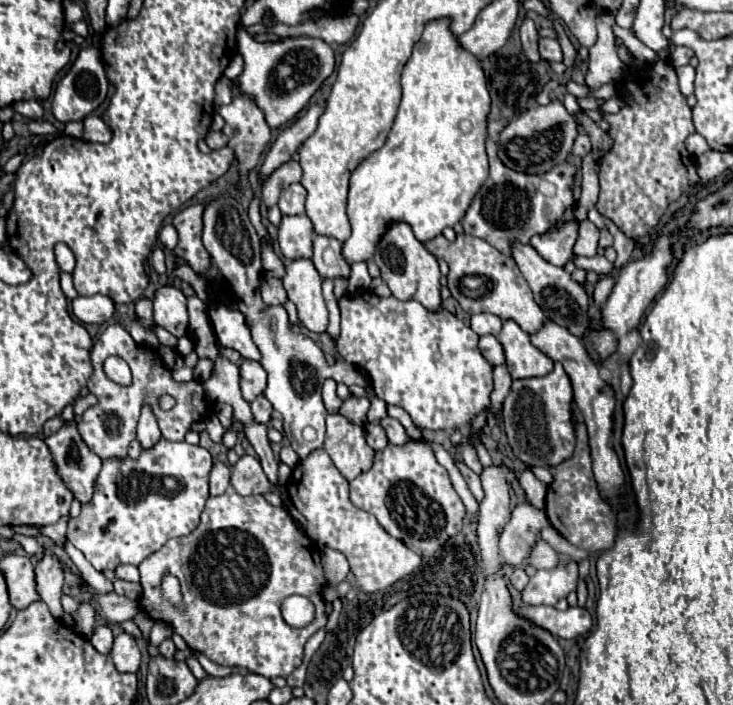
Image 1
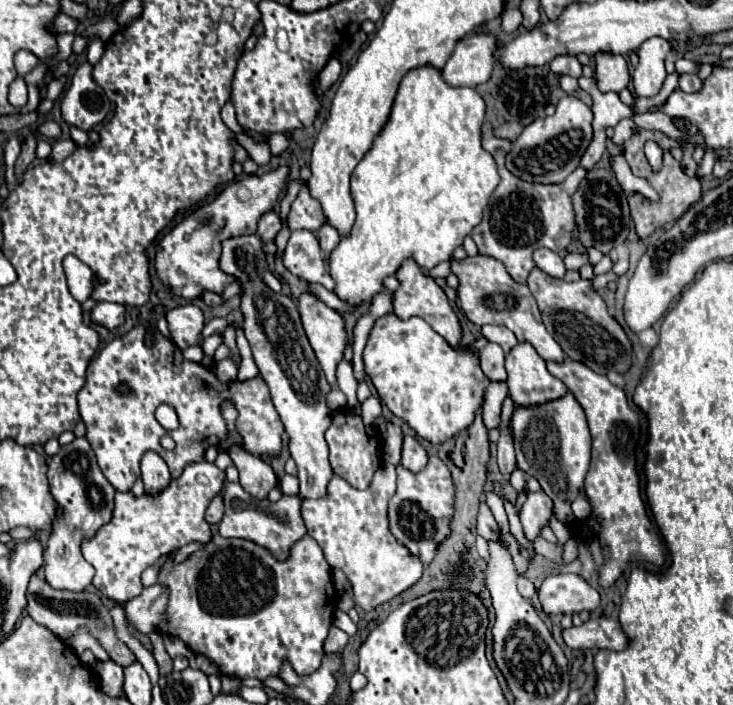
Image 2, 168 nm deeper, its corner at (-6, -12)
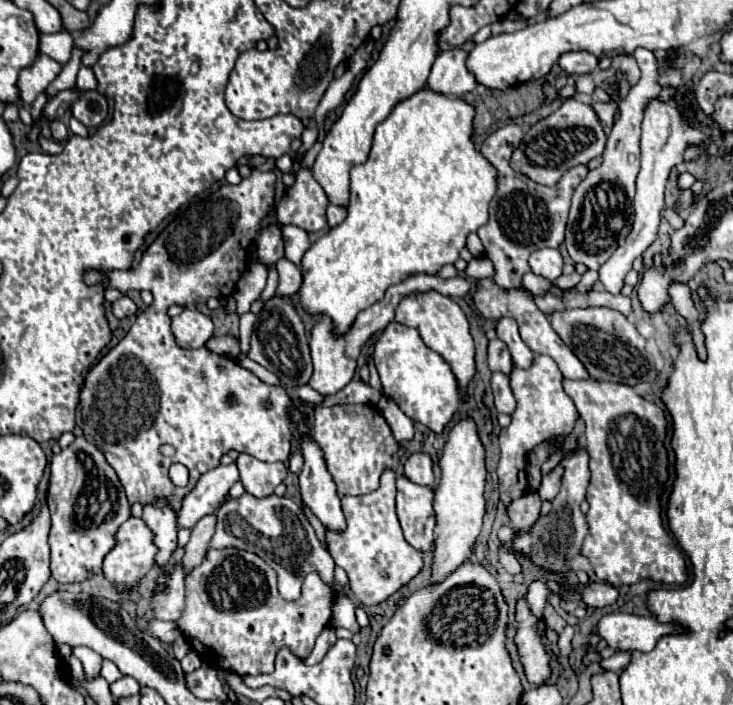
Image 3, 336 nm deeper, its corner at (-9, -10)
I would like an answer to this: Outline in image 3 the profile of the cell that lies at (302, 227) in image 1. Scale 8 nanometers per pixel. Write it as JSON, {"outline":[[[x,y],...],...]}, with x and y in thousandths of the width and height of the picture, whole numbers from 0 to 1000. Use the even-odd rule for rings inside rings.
{"outline":[[[383,321],[383,332],[389,343],[389,366],[408,377],[413,360],[419,357],[419,349],[424,349],[419,329],[408,326],[405,321]]]}

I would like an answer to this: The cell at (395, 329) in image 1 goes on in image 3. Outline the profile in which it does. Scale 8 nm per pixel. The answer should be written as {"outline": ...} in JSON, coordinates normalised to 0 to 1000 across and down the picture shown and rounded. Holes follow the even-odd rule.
{"outline":[[[533,457],[512,485],[509,508],[520,533],[523,559],[533,565],[561,596],[580,601],[591,613],[604,613],[629,573],[629,559],[610,513],[577,488],[572,471]]]}

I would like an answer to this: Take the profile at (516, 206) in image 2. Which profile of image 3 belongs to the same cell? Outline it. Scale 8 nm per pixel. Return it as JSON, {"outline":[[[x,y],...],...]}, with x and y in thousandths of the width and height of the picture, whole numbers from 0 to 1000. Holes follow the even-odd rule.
{"outline":[[[692,176],[675,184],[656,207],[659,224],[678,241],[678,272],[670,284],[667,315],[651,326],[651,335],[659,343],[662,363],[675,374],[675,403],[683,409],[708,409],[711,394],[722,386],[719,366],[724,357],[738,352],[763,352],[771,332],[774,304],[779,292],[779,275],[801,250],[801,235],[784,235],[774,241],[765,255],[746,267],[733,258],[724,258],[714,247],[705,247],[697,235],[697,218],[708,207],[714,184],[705,176]]]}

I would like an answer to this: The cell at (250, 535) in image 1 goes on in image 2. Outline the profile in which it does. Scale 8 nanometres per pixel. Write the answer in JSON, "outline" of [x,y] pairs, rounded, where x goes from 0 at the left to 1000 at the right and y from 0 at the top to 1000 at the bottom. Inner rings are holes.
{"outline":[[[289,743],[289,766],[284,772],[278,772],[270,783],[259,786],[251,797],[237,797],[237,786],[229,789],[229,794],[224,797],[224,803],[218,806],[216,811],[216,828],[224,831],[229,837],[229,862],[226,862],[226,874],[224,879],[218,882],[216,894],[221,899],[232,899],[232,902],[240,902],[246,908],[251,908],[256,913],[256,919],[267,928],[278,928],[281,933],[286,933],[303,956],[308,959],[322,959],[322,962],[355,962],[355,965],[363,965],[368,959],[379,959],[382,956],[382,948],[387,939],[393,939],[401,953],[407,959],[420,959],[426,956],[428,950],[437,948],[437,939],[442,933],[442,908],[447,902],[447,894],[450,894],[450,885],[453,885],[453,865],[456,865],[456,845],[458,845],[458,834],[453,828],[453,806],[447,803],[447,797],[442,794],[442,786],[437,780],[437,774],[431,772],[428,763],[423,763],[420,757],[409,766],[404,766],[398,774],[396,774],[396,783],[393,783],[393,791],[387,794],[379,794],[366,777],[344,769],[344,766],[333,766],[333,763],[306,763],[300,760],[297,755],[297,743]]]}

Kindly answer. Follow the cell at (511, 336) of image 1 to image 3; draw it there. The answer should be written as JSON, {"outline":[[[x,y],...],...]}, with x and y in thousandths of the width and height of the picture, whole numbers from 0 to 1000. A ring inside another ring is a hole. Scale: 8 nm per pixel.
{"outline":[[[730,505],[730,513],[719,525],[703,522],[697,528],[697,550],[705,565],[705,582],[700,584],[700,596],[692,607],[683,610],[681,633],[683,633],[683,650],[681,650],[681,704],[689,721],[719,698],[719,644],[741,630],[741,627],[760,627],[771,621],[790,593],[784,573],[768,553],[768,530],[763,528],[760,516],[749,505]]]}

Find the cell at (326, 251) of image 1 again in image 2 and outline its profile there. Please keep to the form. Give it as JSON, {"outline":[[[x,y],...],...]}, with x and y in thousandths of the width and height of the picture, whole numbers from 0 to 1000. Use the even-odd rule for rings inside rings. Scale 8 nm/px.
{"outline":[[[442,318],[437,326],[434,326],[434,340],[437,340],[437,355],[439,355],[439,360],[445,363],[445,369],[450,366],[450,357],[461,349],[461,343],[464,343],[464,335],[461,335],[461,329],[456,326],[456,323],[450,323],[447,318]]]}

